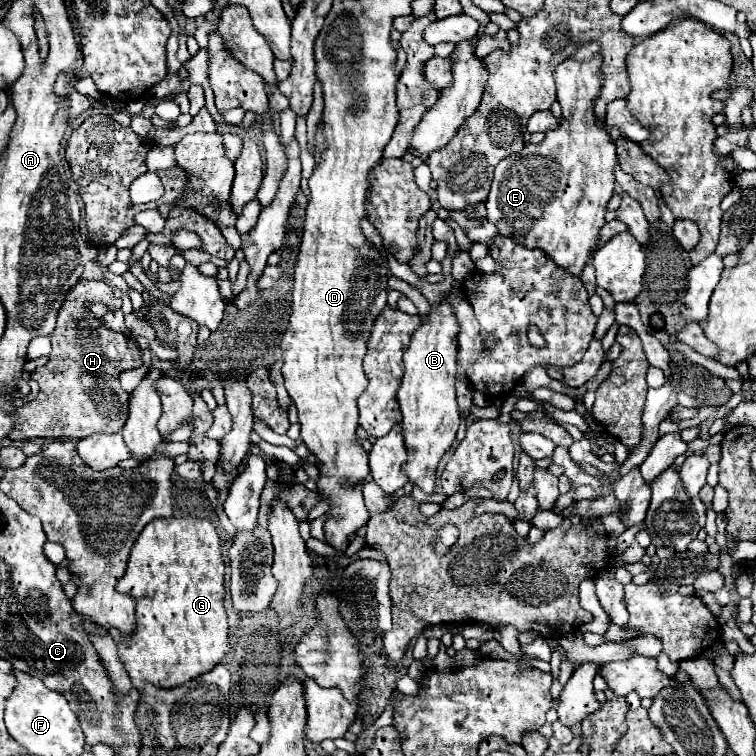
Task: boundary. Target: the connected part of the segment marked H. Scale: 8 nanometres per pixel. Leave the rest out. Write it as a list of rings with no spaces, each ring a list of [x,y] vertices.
[[[78,280],[72,290],[68,292],[58,320],[56,330],[50,334],[52,352],[46,366],[40,366],[32,372],[32,380],[40,384],[38,396],[30,402],[19,407],[14,414],[14,430],[8,434],[12,440],[30,440],[30,438],[86,438],[96,432],[120,432],[124,426],[124,420],[128,416],[128,394],[120,388],[118,374],[128,368],[140,368],[142,366],[142,350],[138,344],[130,344],[130,338],[126,334],[118,334],[102,324],[98,316],[92,314],[88,304],[104,304],[110,310],[118,310],[122,306],[122,300],[114,298],[112,286],[108,286],[102,280]]]

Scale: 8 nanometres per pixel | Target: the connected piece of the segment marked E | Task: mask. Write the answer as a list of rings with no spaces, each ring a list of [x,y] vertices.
[[[584,44],[574,54],[572,60],[564,60],[556,66],[554,78],[558,88],[558,102],[562,106],[564,122],[556,132],[548,132],[540,144],[526,144],[520,152],[504,158],[494,172],[492,190],[486,200],[488,220],[498,226],[500,234],[514,240],[526,248],[540,248],[558,266],[570,270],[570,274],[580,276],[586,266],[590,252],[596,248],[598,232],[606,224],[606,204],[612,198],[614,188],[614,164],[616,146],[610,142],[608,132],[604,132],[594,120],[594,98],[600,94],[600,62],[598,44]]]

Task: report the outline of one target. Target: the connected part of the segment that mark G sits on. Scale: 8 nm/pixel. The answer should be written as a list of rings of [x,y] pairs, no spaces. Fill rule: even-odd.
[[[186,516],[186,518],[160,518],[160,520],[152,520],[152,524],[146,524],[144,532],[140,532],[140,536],[136,538],[136,544],[132,546],[132,552],[130,552],[130,558],[128,558],[128,566],[126,566],[126,572],[124,576],[120,578],[120,584],[116,584],[116,590],[118,592],[124,592],[124,594],[130,594],[136,598],[136,630],[130,638],[130,642],[125,644],[120,636],[120,632],[116,628],[110,628],[109,632],[112,634],[112,638],[118,642],[118,650],[120,650],[120,660],[124,664],[124,668],[128,670],[128,676],[132,680],[132,684],[140,690],[142,682],[152,682],[160,688],[172,688],[172,686],[178,686],[178,684],[184,684],[208,670],[212,670],[218,662],[224,660],[226,652],[229,650],[229,624],[226,614],[226,608],[224,608],[224,572],[226,572],[226,564],[224,564],[224,558],[222,558],[222,544],[220,544],[220,536],[216,532],[216,526],[210,522],[210,520],[202,520],[202,518],[194,518],[194,516]]]

